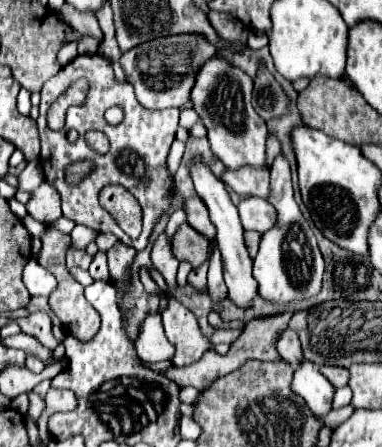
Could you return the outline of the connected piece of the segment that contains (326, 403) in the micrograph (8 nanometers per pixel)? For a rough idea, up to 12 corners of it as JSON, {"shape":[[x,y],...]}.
{"shape":[[311,361],[293,369],[293,393],[317,417],[331,411],[333,385]]}

